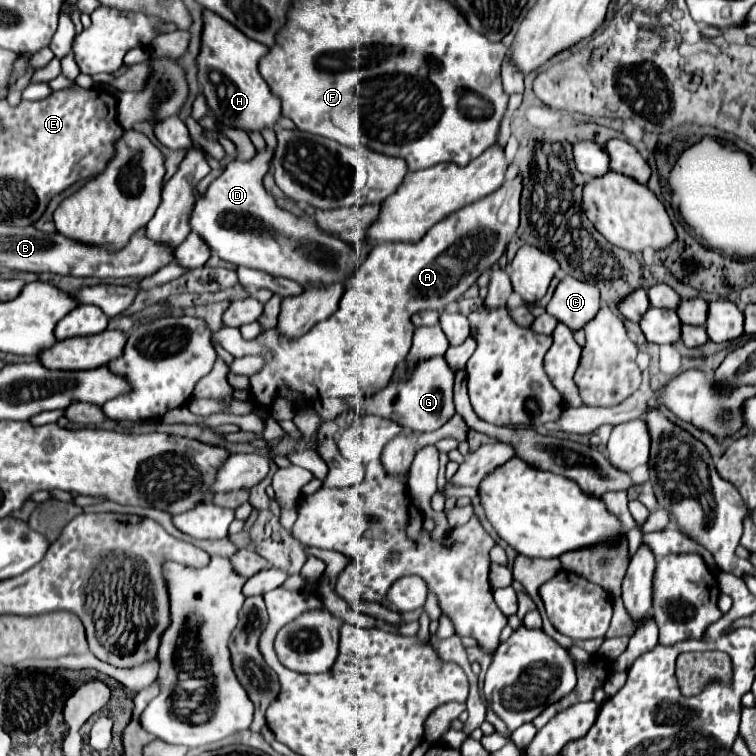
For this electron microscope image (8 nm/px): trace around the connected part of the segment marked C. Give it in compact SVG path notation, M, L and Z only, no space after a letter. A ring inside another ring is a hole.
M565 276L547 304L547 312L569 326L569 330L581 330L599 312L599 288Z

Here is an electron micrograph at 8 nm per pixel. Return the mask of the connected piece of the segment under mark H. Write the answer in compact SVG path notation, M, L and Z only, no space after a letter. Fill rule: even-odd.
M203 10L203 32L201 32L201 50L197 56L197 80L207 98L207 106L213 116L227 126L243 128L245 132L275 128L281 116L281 102L269 90L267 82L257 70L259 58L267 54L267 46L249 40L241 30L231 22L223 20L211 10Z

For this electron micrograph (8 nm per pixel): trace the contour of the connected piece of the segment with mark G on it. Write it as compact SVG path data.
M443 356L419 362L415 368L409 370L409 376L403 376L401 382L391 382L375 398L365 400L365 404L361 402L359 408L363 410L363 414L375 414L393 420L401 428L411 432L433 432L441 428L455 414L453 372Z

